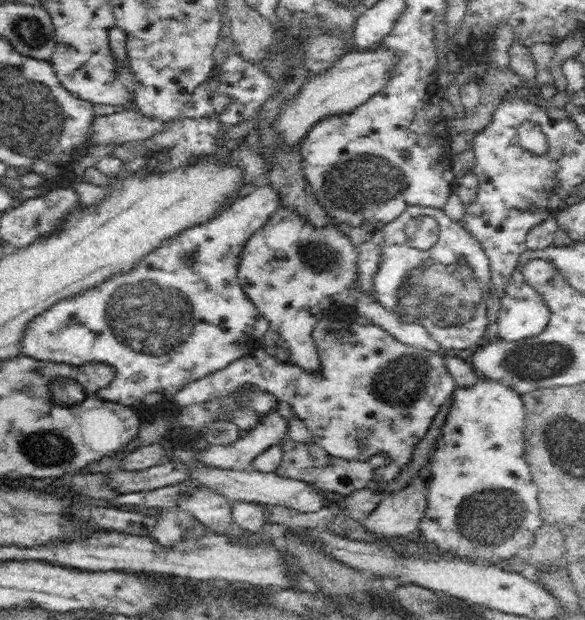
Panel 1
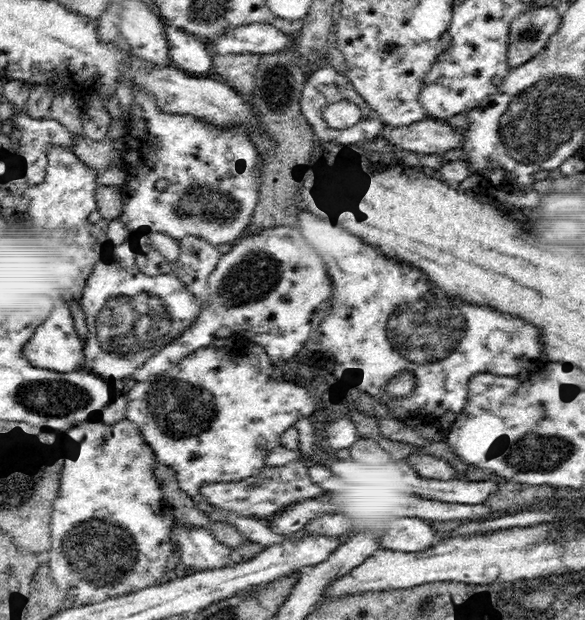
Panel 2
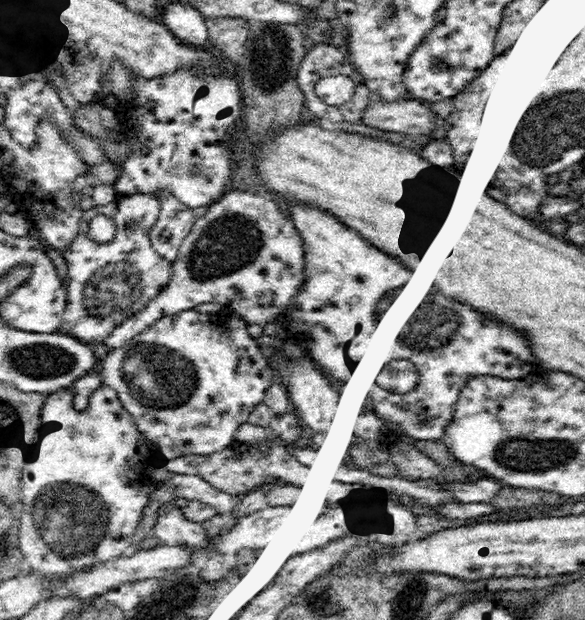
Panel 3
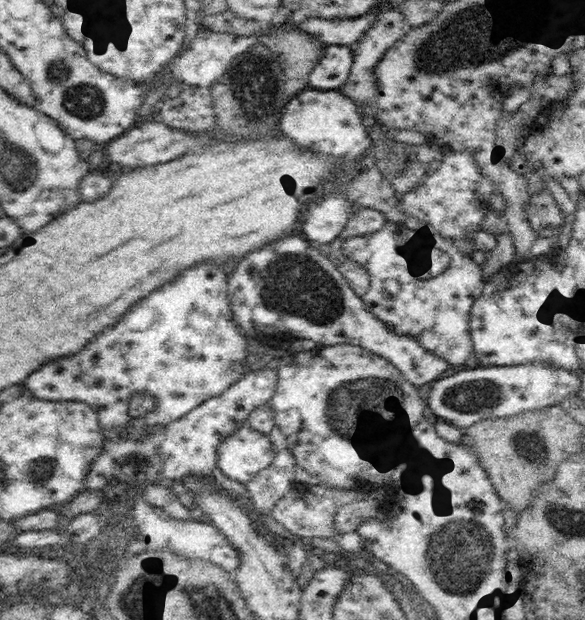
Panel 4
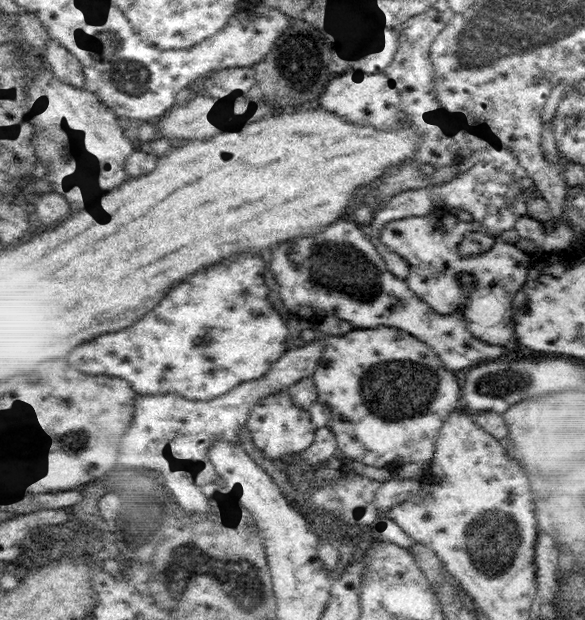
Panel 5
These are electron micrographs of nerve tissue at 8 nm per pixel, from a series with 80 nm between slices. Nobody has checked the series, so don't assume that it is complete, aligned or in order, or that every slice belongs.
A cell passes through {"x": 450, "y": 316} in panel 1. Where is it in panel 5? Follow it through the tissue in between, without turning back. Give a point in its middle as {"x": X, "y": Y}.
{"x": 431, "y": 244}

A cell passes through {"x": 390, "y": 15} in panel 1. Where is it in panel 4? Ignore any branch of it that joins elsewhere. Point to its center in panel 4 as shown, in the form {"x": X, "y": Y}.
{"x": 329, "y": 76}

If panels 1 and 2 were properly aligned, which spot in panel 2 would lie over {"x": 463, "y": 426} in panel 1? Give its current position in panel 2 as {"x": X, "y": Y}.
{"x": 120, "y": 457}

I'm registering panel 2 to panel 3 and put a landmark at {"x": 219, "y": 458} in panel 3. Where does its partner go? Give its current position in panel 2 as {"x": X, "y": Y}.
{"x": 246, "y": 484}

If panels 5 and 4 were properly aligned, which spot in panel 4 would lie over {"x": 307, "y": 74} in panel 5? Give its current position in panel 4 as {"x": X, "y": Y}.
{"x": 260, "y": 93}

